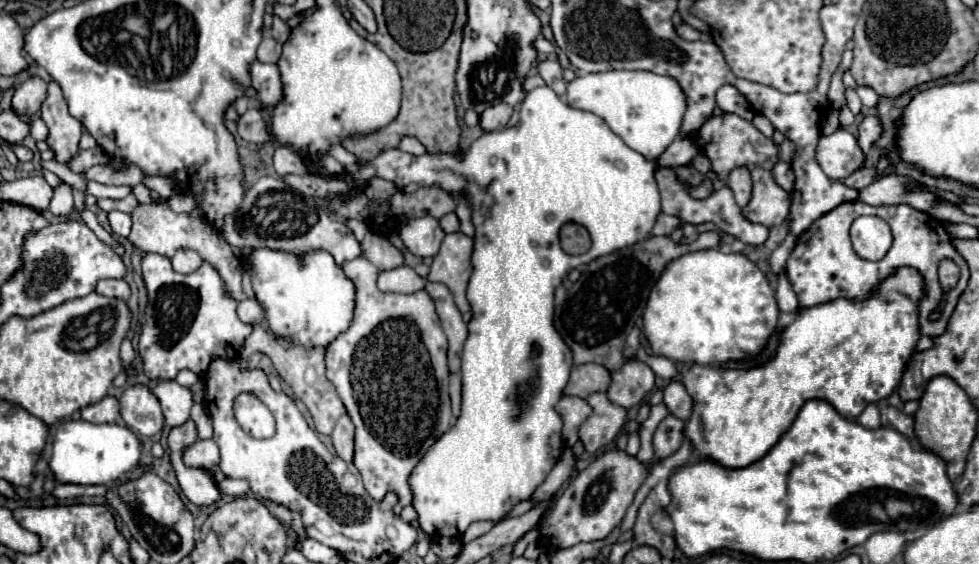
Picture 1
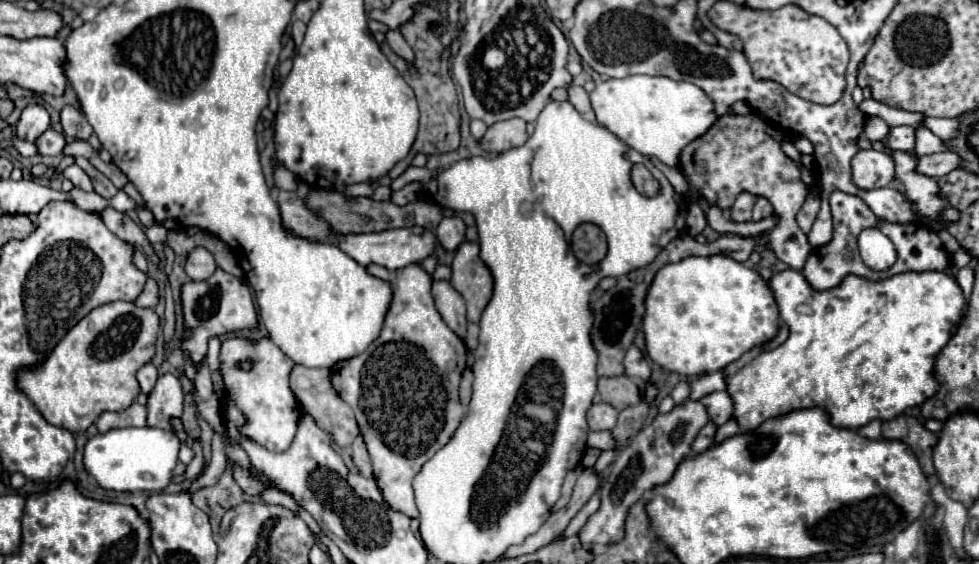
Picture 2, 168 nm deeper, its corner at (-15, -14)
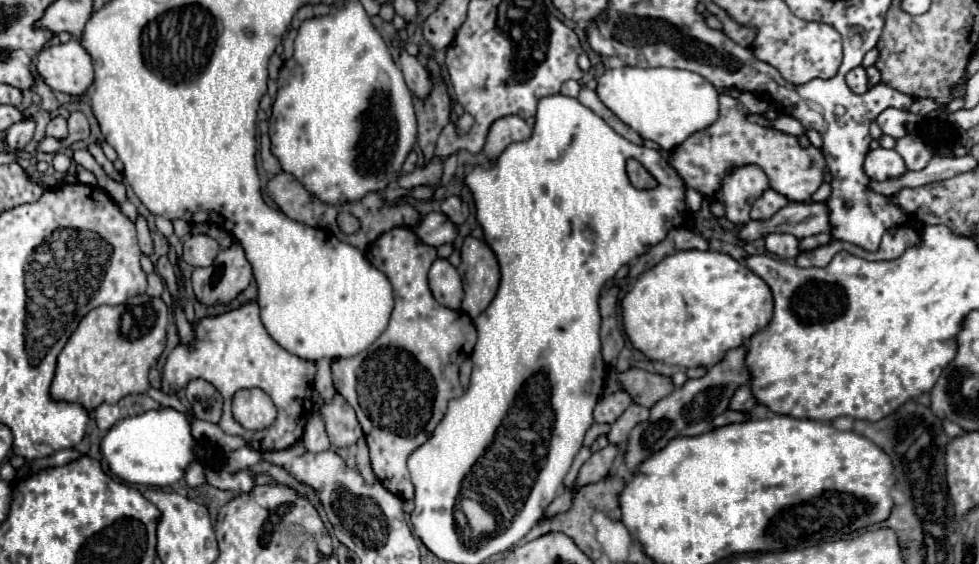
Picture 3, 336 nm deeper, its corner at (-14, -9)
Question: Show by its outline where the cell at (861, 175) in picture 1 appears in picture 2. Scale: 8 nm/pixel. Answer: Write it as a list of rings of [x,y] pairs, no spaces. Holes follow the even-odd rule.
[[[943,151],[943,153],[933,153],[933,155],[923,155],[919,159],[917,171],[923,173],[923,175],[929,175],[929,177],[939,179],[939,177],[947,175],[949,171],[959,169],[961,163],[963,163],[963,159],[957,153]]]

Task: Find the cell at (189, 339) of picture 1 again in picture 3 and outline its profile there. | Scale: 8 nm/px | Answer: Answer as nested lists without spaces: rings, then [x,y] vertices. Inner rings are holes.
[[[234,244],[230,250],[220,250],[214,264],[208,268],[194,268],[192,288],[196,300],[204,306],[230,304],[252,280],[252,268],[244,256],[244,250]]]

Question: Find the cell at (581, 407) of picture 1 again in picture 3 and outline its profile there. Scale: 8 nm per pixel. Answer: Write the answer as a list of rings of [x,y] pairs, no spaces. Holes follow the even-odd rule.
[[[614,392],[600,398],[600,402],[594,408],[594,420],[612,424],[628,406],[632,404],[630,396],[626,392]]]

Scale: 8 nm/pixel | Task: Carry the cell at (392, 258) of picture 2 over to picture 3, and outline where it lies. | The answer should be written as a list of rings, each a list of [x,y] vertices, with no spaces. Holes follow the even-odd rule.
[[[432,212],[426,218],[422,218],[422,222],[418,226],[412,228],[416,238],[422,244],[428,246],[442,246],[454,240],[456,236],[456,226],[442,214],[442,212]]]

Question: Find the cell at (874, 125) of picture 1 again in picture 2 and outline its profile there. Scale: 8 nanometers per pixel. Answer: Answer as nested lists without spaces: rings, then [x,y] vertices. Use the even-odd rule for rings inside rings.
[[[907,125],[891,127],[887,135],[887,145],[897,151],[913,151],[915,149],[915,127],[907,127]]]

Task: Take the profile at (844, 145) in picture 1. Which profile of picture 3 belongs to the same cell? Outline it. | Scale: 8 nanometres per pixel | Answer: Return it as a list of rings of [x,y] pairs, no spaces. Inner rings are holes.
[[[874,148],[866,154],[864,160],[864,172],[878,182],[884,182],[888,178],[898,178],[906,172],[904,160],[896,150],[886,150],[886,148]]]

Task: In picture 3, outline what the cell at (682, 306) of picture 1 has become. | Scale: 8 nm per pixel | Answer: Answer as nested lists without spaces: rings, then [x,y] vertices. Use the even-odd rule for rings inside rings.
[[[684,250],[644,272],[622,300],[626,334],[636,350],[670,366],[712,366],[752,334],[764,330],[774,312],[766,282],[722,252]]]

